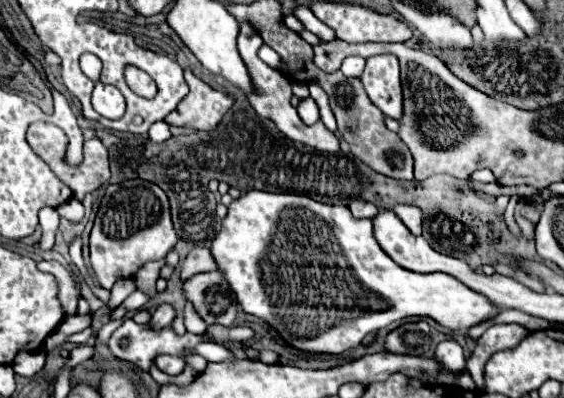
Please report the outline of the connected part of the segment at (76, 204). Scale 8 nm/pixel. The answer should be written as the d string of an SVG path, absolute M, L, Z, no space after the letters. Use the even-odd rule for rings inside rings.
M71 198L71 200L63 202L63 204L59 204L59 206L57 206L57 212L59 212L61 218L67 218L69 222L77 224L77 222L81 222L81 218L83 218L83 204L81 204L79 200Z

